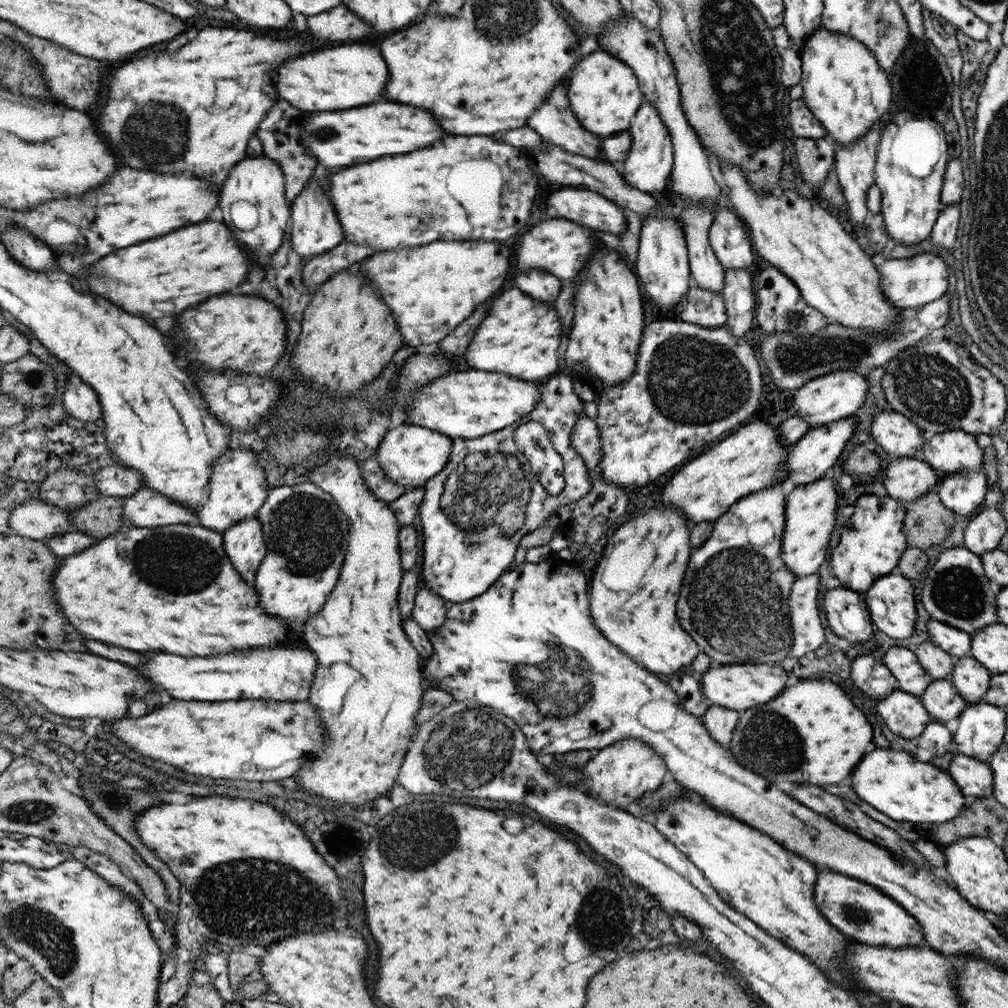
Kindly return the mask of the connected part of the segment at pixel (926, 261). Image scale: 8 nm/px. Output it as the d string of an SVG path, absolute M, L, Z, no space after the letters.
M923 252L910 258L884 259L879 263L882 292L896 309L922 307L938 300L948 290L948 267L944 260L934 253Z

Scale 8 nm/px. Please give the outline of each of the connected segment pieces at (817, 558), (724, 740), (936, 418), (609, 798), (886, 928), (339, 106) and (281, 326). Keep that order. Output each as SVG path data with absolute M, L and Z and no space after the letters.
M822 477L816 482L796 486L785 497L785 532L781 556L785 565L796 578L816 573L820 564L826 560L828 542L836 526L836 510L838 509L838 494L835 481L831 477Z
M710 705L703 714L702 722L713 735L718 744L729 748L732 742L733 732L736 730L736 723L741 717L737 709L729 709L718 705Z
M924 340L922 345L912 345L903 350L884 366L882 390L888 404L896 413L901 413L914 424L921 426L929 434L961 430L975 435L989 434L994 436L1006 419L1007 394L998 378L984 366L974 360L963 348L950 340L932 343Z
M624 739L610 747L600 749L586 766L582 767L584 792L602 799L610 806L631 809L648 791L652 792L663 783L668 765L648 743L638 739Z
M819 869L814 900L825 917L842 933L864 944L904 948L925 946L925 931L901 904L880 889L834 871Z
M340 46L322 52L312 52L276 68L274 84L282 100L308 112L346 110L364 104L374 104L384 96L390 70L378 48Z
M234 293L211 296L205 302L198 308L185 310L186 316L182 314L178 320L182 324L182 338L188 342L190 360L196 356L212 370L234 370L244 374L264 374L278 364L286 350L286 322L272 302L254 295Z

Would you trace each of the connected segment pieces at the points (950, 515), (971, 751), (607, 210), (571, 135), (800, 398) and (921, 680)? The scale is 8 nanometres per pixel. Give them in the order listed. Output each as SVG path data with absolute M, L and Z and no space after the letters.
M933 490L926 495L919 496L916 500L910 500L904 503L907 510L905 516L905 535L908 537L908 546L926 549L930 546L936 546L946 540L951 532L954 532L955 520L957 514L950 508L946 508L938 494Z
M984 700L966 705L958 718L958 729L953 734L953 744L958 753L988 761L990 756L1005 742L1006 711L998 705L988 704Z
M585 188L552 189L545 206L552 218L566 219L620 238L628 230L628 217L613 200Z
M558 86L554 90L554 94L550 94L550 100L544 103L528 120L527 125L535 130L548 144L558 146L568 153L578 154L580 156L590 157L592 159L602 160L600 152L601 138L590 132L584 130L580 126L580 122L574 118L572 110L570 110L570 102L566 96L566 86Z
M856 371L832 372L816 380L810 380L800 389L795 390L792 399L792 412L808 422L811 428L837 423L842 419L852 417L865 403L868 394L866 374Z
M894 646L885 652L880 661L897 677L899 689L914 693L914 696L924 695L926 688L934 681L917 659L916 652L909 648Z

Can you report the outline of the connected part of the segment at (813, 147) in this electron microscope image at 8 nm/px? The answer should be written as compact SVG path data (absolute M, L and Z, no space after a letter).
M826 138L796 140L796 158L804 178L813 183L817 192L834 174L833 162L836 159L836 146Z

